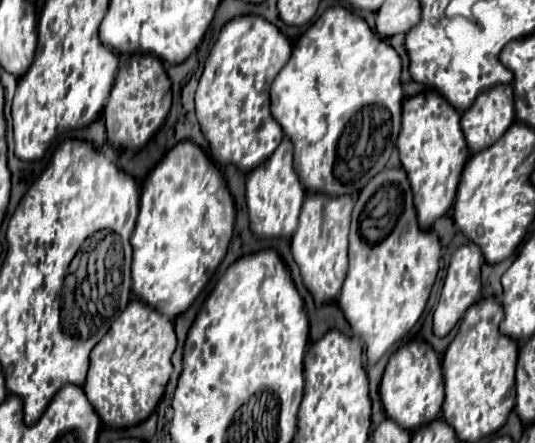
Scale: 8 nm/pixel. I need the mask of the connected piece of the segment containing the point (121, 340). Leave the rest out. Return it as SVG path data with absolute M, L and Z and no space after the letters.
M130 302L90 352L90 370L84 392L106 426L134 426L152 414L170 380L170 356L174 350L174 322L160 316L144 302Z

